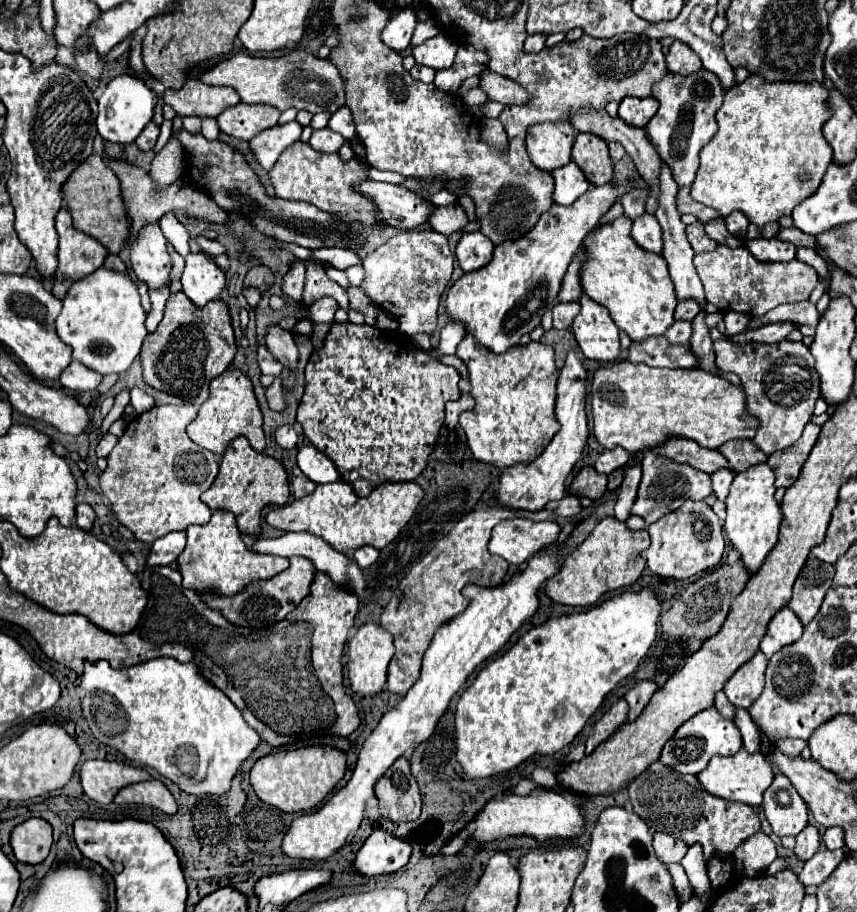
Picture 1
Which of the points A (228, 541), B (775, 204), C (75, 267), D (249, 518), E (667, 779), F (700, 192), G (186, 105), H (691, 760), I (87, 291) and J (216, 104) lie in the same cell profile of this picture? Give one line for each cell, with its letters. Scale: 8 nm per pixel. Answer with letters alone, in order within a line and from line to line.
A
B F
C
D
E
G J
H
I

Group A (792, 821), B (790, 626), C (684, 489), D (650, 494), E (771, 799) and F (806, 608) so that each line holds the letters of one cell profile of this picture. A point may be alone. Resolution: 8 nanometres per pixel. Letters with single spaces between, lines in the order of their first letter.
A E
B
C D
F

